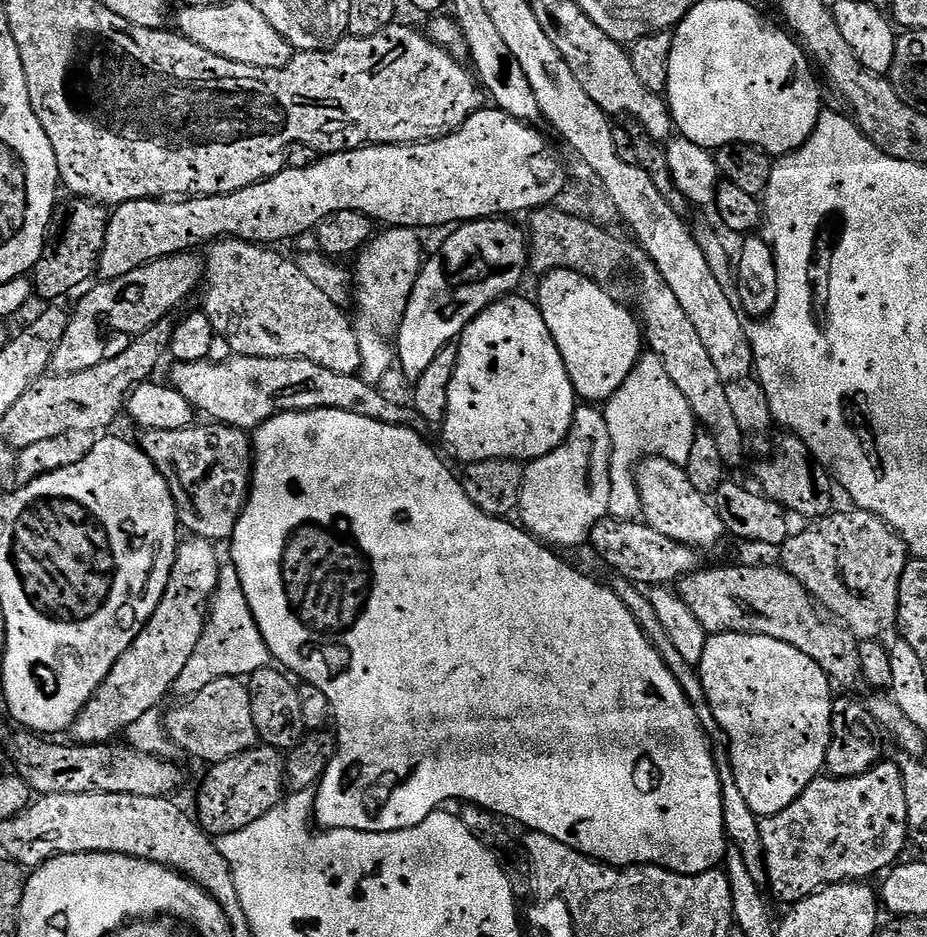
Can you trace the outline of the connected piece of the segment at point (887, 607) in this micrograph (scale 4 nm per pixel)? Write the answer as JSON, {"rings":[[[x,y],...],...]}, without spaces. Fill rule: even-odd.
{"rings":[[[833,511],[819,520],[809,523],[801,532],[793,531],[785,544],[779,545],[779,563],[806,590],[825,613],[833,612],[839,623],[856,635],[857,641],[875,640],[896,623],[896,607],[900,604],[900,578],[910,559],[904,539],[882,518],[869,512]]]}

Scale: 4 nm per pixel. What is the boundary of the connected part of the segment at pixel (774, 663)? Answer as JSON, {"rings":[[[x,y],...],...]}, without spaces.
{"rings":[[[741,632],[709,635],[706,650],[702,650],[698,675],[714,718],[730,744],[732,740],[734,747],[745,748],[752,756],[758,755],[760,748],[768,756],[779,752],[792,756],[800,744],[800,757],[789,768],[735,769],[738,790],[757,818],[786,810],[825,767],[834,693],[823,666],[814,657],[778,638]]]}

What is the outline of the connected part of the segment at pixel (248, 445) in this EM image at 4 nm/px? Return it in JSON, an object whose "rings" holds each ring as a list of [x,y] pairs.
{"rings":[[[219,422],[204,423],[208,424],[174,430],[150,428],[140,432],[138,443],[172,485],[179,523],[206,540],[228,542],[252,489],[254,440],[245,429]]]}

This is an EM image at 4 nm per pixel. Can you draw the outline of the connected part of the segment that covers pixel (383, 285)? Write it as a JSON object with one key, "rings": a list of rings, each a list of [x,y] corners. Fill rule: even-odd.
{"rings":[[[389,227],[382,234],[377,233],[357,257],[358,266],[354,268],[354,301],[358,304],[358,314],[354,316],[353,328],[358,338],[359,354],[362,355],[359,375],[371,384],[382,383],[396,362],[394,341],[408,298],[424,263],[419,236],[417,229]]]}

